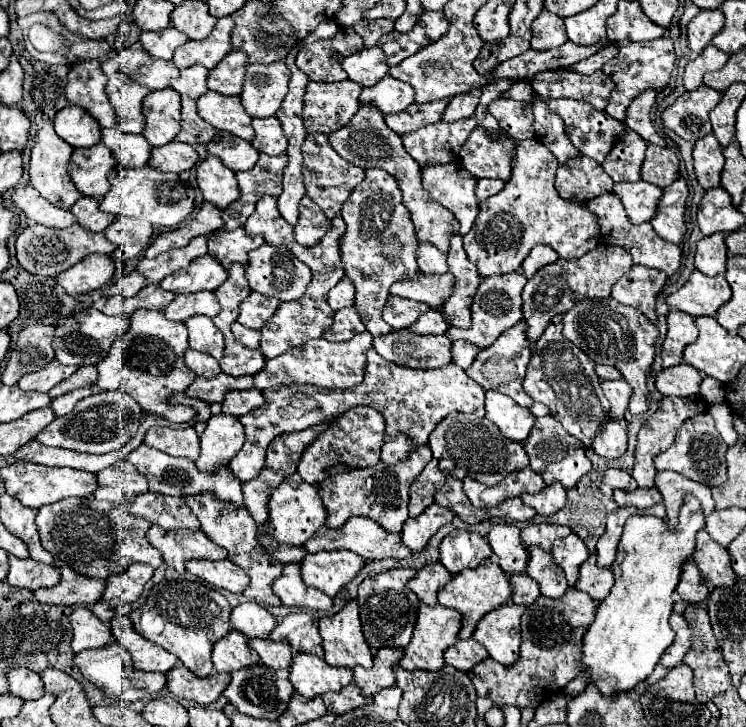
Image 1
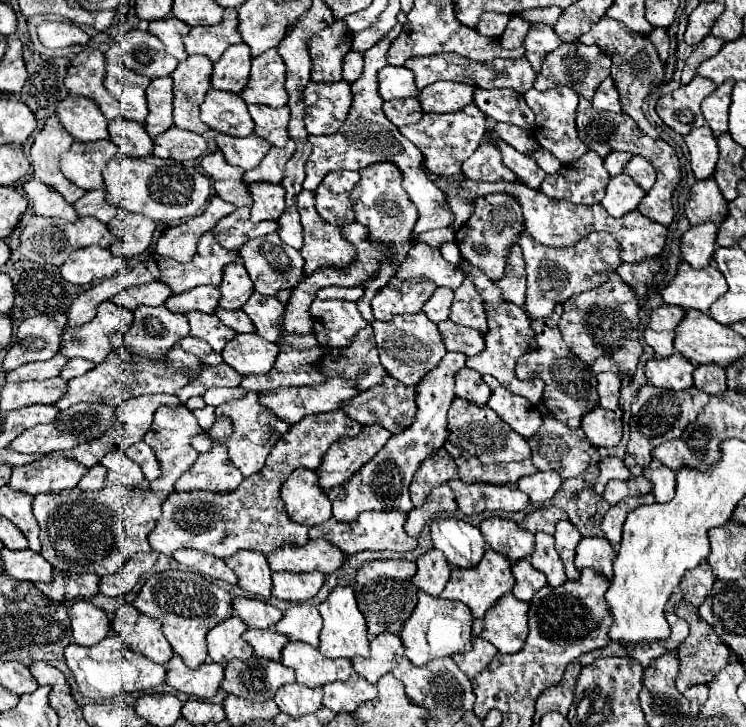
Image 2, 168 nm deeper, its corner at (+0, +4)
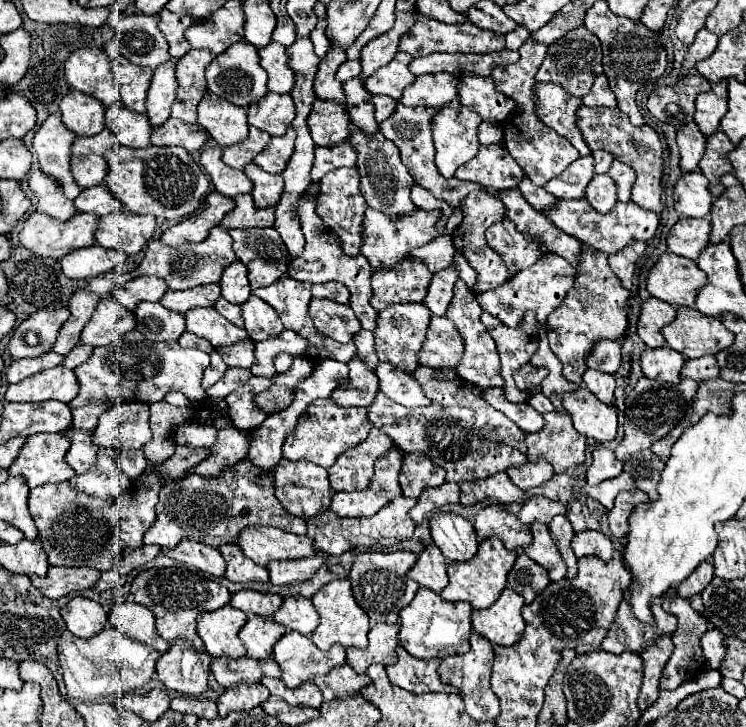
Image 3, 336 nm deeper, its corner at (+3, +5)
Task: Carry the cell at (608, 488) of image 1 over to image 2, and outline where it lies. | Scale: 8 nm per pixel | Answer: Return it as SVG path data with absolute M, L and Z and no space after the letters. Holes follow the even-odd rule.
M606 457L606 459L600 461L600 477L598 477L596 485L594 485L594 491L602 495L606 483L608 483L610 479L620 479L620 481L628 481L628 479L630 479L628 467L626 467L624 461L618 459L618 457Z

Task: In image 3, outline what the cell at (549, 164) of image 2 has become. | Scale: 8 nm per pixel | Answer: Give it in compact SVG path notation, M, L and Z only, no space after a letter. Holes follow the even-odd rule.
M527 40L521 48L519 48L519 62L517 64L509 64L509 66L495 66L491 70L491 78L495 82L495 88L509 96L515 102L515 110L513 114L509 114L509 118L505 118L505 122L501 122L501 130L503 130L503 140L507 150L511 152L511 156L517 160L517 164L525 170L527 178L537 184L543 186L545 182L549 182L551 178L559 176L571 162L575 162L579 158L577 150L567 142L567 138L559 136L555 130L549 130L543 126L543 122L537 118L535 112L535 90L533 86L537 84L535 74L547 54L547 46L535 40Z

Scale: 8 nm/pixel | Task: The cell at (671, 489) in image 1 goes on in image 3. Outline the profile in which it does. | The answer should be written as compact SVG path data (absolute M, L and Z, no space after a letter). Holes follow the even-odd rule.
M641 450L637 454L631 454L631 458L629 458L629 462L625 462L623 470L627 474L633 474L637 488L647 492L649 500L655 500L663 466L665 464L657 458L657 454L653 454L651 450Z

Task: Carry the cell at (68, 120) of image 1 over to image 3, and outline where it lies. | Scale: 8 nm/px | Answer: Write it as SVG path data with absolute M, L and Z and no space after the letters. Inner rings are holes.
M71 90L61 100L61 114L65 126L77 136L93 136L105 128L105 106L79 90Z

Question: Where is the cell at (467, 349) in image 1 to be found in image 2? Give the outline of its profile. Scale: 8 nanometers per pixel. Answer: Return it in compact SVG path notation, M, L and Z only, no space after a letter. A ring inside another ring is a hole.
M458 351L446 353L440 365L434 367L418 387L418 413L412 427L406 427L402 433L392 435L388 443L378 451L378 455L372 457L372 461L368 461L360 471L356 471L356 475L352 475L352 479L348 479L344 487L332 487L332 491L326 491L332 503L332 517L348 523L354 521L362 511L400 511L408 515L414 509L408 491L410 481L420 463L446 443L446 413L454 399L454 373L466 365L466 359L468 357L460 355Z

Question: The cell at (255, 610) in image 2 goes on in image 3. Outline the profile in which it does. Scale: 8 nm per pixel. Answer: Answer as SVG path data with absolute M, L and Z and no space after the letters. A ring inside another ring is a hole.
M239 590L231 596L231 606L243 610L245 614L273 616L281 608L283 598L279 594L257 592L257 590Z

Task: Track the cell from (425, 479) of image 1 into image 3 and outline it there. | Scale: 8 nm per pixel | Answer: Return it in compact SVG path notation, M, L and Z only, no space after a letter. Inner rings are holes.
M423 452L415 454L403 454L399 484L403 490L403 496L407 498L419 498L423 488L427 486L441 486L445 482L445 470L437 468L429 456Z

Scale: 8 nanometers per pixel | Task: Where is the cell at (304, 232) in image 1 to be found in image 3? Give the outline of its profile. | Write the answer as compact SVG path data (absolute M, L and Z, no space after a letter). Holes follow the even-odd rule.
M301 198L299 200L299 218L301 218L301 226L303 226L303 234L305 234L305 248L301 252L301 256L297 256L293 260L293 264L289 264L289 276L295 280L305 280L311 284L319 284L319 282L341 282L349 288L351 292L351 308L357 316L357 320L361 322L361 328L365 330L375 330L377 328L377 310L373 310L373 306L369 304L371 298L371 266L367 262L365 256L355 256L349 258L343 254L341 250L341 242L337 240L337 234L333 234L333 230L327 230L327 226L323 226L321 218L315 212L315 202L309 198Z

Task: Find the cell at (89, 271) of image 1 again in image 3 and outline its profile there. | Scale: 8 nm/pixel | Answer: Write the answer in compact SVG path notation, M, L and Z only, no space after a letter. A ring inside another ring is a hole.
M87 246L69 252L61 260L61 268L67 278L93 278L105 274L125 262L125 254L121 250L109 250L103 246Z

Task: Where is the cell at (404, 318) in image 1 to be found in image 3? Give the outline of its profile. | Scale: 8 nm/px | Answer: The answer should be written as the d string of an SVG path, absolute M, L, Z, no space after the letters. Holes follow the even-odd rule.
M411 256L397 262L393 270L373 270L371 306L381 312L397 302L421 302L427 294L431 276L433 274L425 262L417 262Z

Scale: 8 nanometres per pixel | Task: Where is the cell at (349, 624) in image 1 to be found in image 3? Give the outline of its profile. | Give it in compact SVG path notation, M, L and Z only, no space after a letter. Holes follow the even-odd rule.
M333 580L325 584L313 598L311 598L315 610L319 612L319 626L313 630L311 640L319 650L329 650L333 644L341 644L345 648L359 646L363 648L367 644L367 632L369 632L369 618L365 610L361 610L351 594L349 580Z

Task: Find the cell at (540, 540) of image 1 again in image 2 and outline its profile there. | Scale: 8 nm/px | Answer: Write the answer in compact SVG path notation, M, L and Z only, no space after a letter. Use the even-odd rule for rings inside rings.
M542 507L542 509L536 509L534 513L530 513L522 523L520 527L530 531L530 533L548 533L548 535L554 535L554 527L558 521L564 521L568 519L568 515L562 511L562 509L556 509L556 507Z

